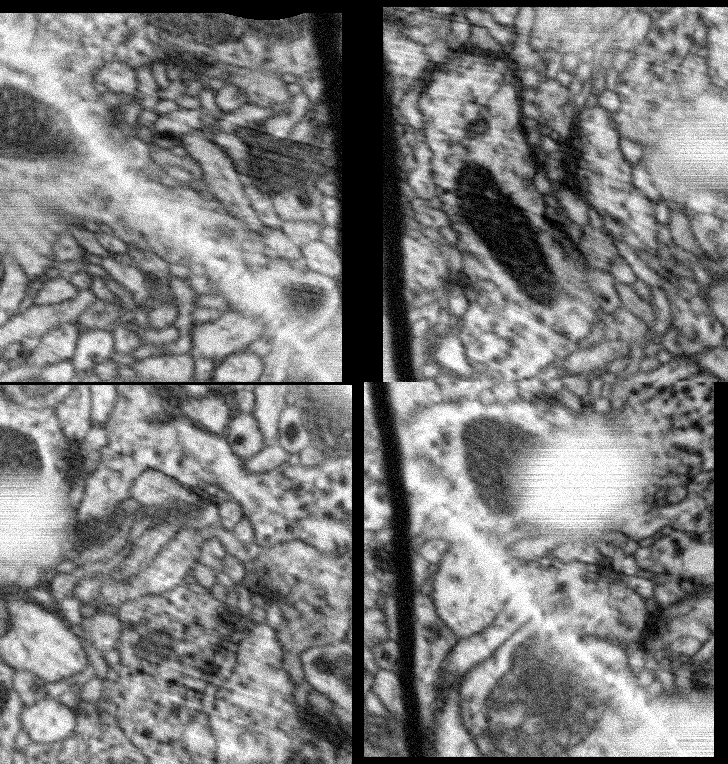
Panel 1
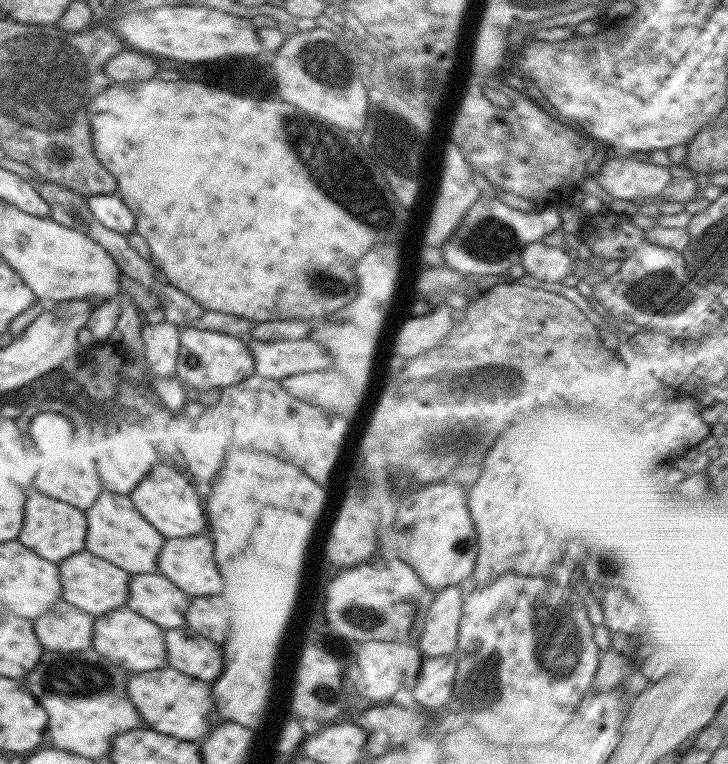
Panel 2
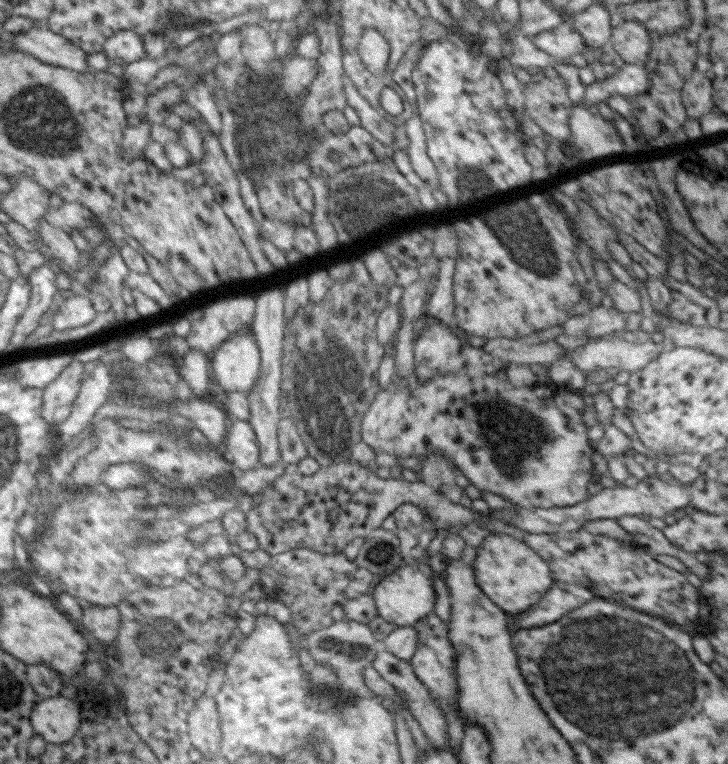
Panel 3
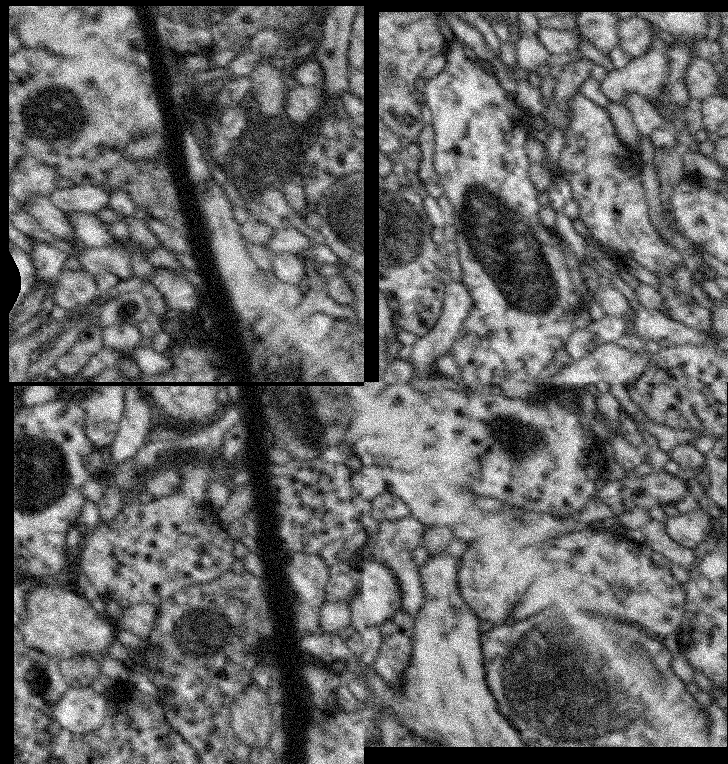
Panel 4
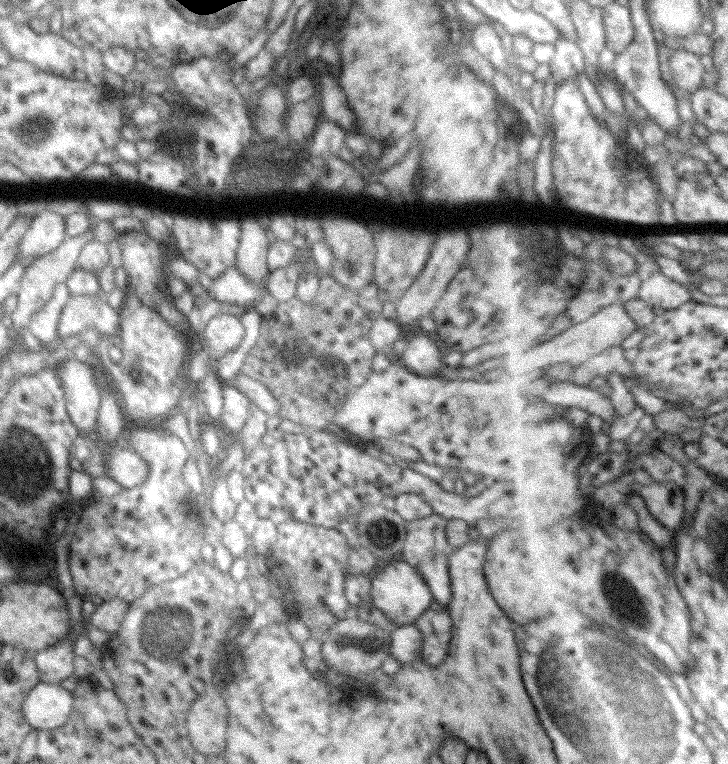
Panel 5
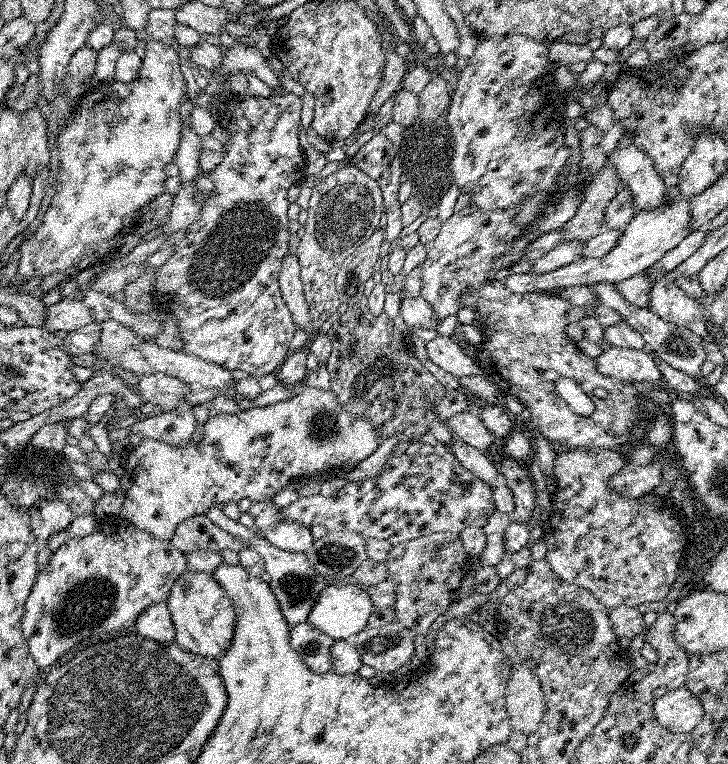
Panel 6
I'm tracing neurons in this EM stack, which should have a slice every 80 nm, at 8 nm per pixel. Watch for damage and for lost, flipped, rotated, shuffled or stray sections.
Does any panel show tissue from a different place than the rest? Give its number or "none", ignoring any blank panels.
2

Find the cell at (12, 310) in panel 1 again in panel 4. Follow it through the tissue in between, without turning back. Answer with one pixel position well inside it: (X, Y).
(47, 260)

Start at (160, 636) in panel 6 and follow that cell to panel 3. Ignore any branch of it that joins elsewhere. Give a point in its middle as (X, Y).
(564, 596)

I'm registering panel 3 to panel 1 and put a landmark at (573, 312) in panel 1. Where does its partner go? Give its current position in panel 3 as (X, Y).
(565, 281)

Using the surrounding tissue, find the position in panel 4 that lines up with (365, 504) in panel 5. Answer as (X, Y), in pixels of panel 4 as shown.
(353, 528)

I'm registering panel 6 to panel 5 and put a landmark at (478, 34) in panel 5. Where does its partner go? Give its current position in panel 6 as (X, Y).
(252, 45)

